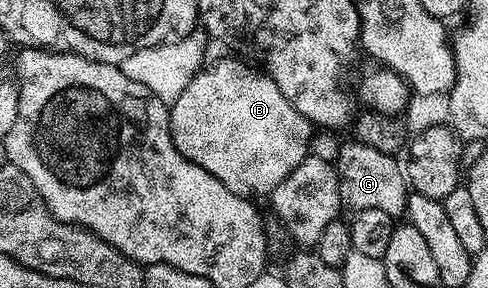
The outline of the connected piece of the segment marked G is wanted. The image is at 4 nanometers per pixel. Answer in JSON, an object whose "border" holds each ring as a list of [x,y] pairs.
{"border":[[[348,139],[333,157],[333,164],[339,180],[339,199],[344,210],[351,209],[360,213],[366,209],[377,211],[406,210],[409,186],[402,164],[385,151],[377,151],[377,147],[365,147],[365,143]]]}

